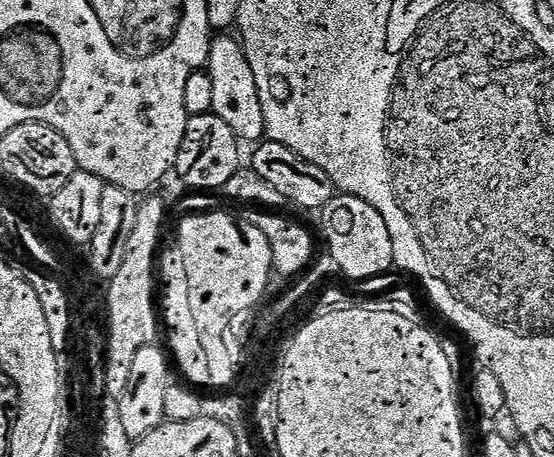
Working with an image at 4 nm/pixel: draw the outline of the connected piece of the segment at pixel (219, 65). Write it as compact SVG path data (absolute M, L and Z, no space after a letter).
M219 34L212 39L211 57L205 68L213 82L213 106L211 111L221 122L229 125L229 130L240 142L259 142L266 137L265 110L261 110L261 94L257 90L257 78L253 78L253 66L245 54L242 43L234 35Z

